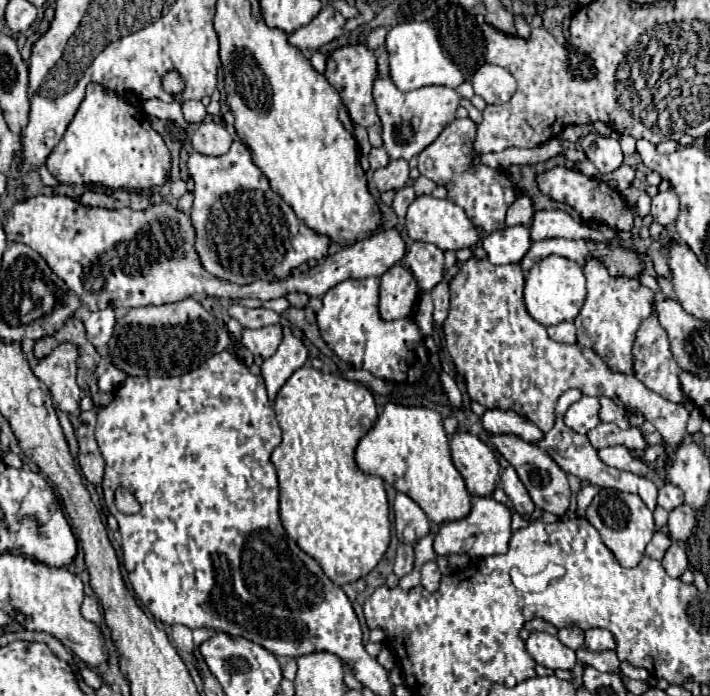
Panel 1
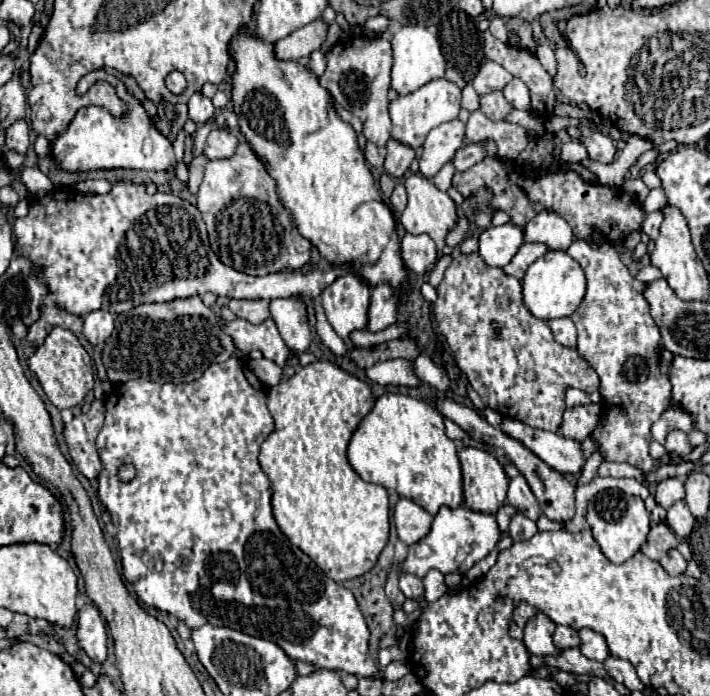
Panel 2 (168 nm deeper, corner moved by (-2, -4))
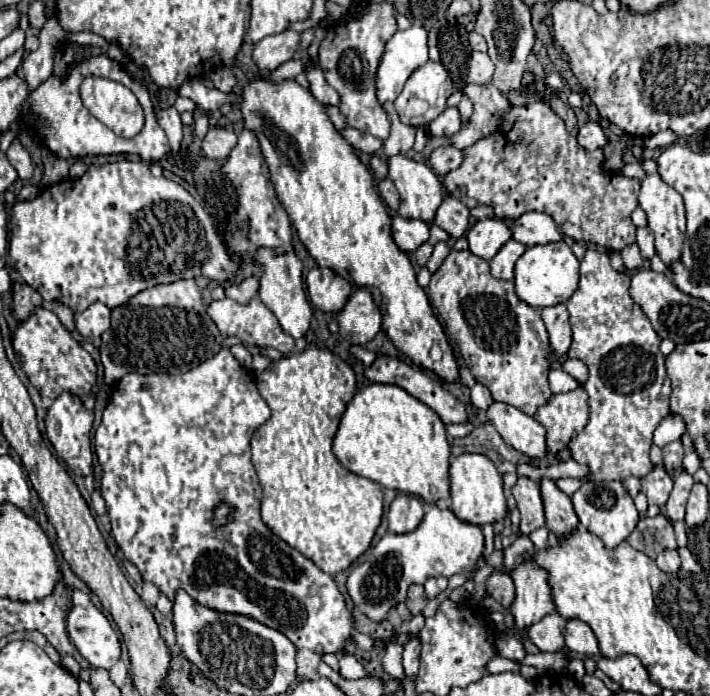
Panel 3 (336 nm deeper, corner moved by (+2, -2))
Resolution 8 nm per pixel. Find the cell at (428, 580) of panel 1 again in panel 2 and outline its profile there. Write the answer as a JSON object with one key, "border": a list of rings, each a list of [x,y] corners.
{"border":[[[430,570],[424,576],[424,598],[428,602],[436,602],[444,592],[446,592],[446,584],[444,584],[444,576],[438,570]]]}

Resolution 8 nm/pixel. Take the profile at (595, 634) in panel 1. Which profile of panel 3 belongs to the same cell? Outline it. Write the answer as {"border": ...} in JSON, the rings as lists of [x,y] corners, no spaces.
{"border":[[[576,618],[566,622],[564,642],[566,642],[566,648],[578,656],[596,656],[600,652],[592,628],[586,622]]]}

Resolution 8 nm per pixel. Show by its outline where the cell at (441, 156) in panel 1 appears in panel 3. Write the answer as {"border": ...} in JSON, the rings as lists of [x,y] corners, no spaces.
{"border":[[[452,106],[452,108],[446,108],[436,120],[432,120],[428,130],[432,136],[452,136],[452,134],[460,132],[464,126],[466,126],[466,122],[462,122],[458,108]]]}

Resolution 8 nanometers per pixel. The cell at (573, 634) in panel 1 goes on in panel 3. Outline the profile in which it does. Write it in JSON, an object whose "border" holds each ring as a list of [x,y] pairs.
{"border":[[[554,611],[536,624],[526,628],[526,636],[542,650],[542,652],[558,652],[564,648],[564,629],[566,620]]]}

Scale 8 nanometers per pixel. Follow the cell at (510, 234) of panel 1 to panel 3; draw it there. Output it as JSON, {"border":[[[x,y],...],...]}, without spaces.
{"border":[[[500,218],[478,220],[466,232],[470,252],[484,258],[484,260],[490,260],[510,238],[512,238],[512,232],[506,226],[506,222],[502,222]]]}

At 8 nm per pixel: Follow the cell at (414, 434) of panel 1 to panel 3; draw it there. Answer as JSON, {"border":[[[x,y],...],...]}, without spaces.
{"border":[[[368,384],[348,402],[332,444],[334,456],[350,472],[384,488],[436,502],[450,494],[450,444],[438,414],[396,384]]]}

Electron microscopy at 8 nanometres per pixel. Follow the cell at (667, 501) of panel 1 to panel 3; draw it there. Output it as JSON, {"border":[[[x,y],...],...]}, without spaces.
{"border":[[[652,468],[642,480],[642,492],[648,496],[650,504],[664,506],[672,492],[672,478],[664,468]]]}

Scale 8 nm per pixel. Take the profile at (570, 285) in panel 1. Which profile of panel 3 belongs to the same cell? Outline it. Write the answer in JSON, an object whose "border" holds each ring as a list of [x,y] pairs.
{"border":[[[564,240],[530,246],[514,266],[516,294],[532,308],[546,308],[568,302],[570,294],[574,294],[574,290],[578,288],[578,266],[578,258],[572,254],[570,246]]]}

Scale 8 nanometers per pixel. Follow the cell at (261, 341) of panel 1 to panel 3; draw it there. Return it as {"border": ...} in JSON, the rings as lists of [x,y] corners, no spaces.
{"border":[[[224,298],[224,300],[212,300],[210,306],[206,308],[208,316],[214,320],[222,336],[236,336],[242,342],[248,344],[258,344],[258,346],[272,346],[280,350],[282,354],[290,354],[294,350],[294,338],[282,330],[278,324],[278,318],[274,316],[272,310],[268,310],[260,298],[252,298],[248,304],[238,304],[236,300]]]}

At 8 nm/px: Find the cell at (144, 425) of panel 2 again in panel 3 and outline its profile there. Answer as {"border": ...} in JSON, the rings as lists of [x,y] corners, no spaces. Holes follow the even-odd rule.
{"border":[[[222,348],[218,354],[214,354],[210,360],[198,364],[196,368],[184,372],[184,374],[138,374],[138,372],[130,372],[126,374],[108,406],[104,408],[102,414],[102,422],[96,428],[94,434],[94,450],[98,456],[98,462],[102,466],[102,496],[106,500],[106,508],[112,520],[112,536],[116,538],[118,546],[124,552],[124,558],[130,560],[142,574],[142,578],[150,580],[152,584],[156,584],[170,600],[174,600],[174,590],[184,588],[196,602],[202,602],[204,606],[210,606],[214,610],[222,610],[222,612],[232,612],[232,614],[246,614],[270,628],[282,630],[296,648],[310,648],[316,654],[342,654],[342,650],[346,650],[348,640],[352,636],[354,630],[354,620],[350,616],[350,612],[346,610],[344,604],[344,596],[340,594],[336,582],[332,576],[324,574],[310,558],[302,556],[298,550],[294,550],[292,546],[288,546],[284,540],[280,540],[260,518],[260,502],[262,502],[262,486],[258,482],[258,476],[254,472],[254,466],[250,462],[250,438],[252,434],[270,418],[270,408],[266,404],[266,400],[260,396],[256,382],[252,378],[252,374],[240,366],[240,362],[232,356],[230,348]],[[220,502],[226,502],[234,508],[234,522],[222,528],[214,528],[210,524],[210,514],[212,508],[216,508]]]}

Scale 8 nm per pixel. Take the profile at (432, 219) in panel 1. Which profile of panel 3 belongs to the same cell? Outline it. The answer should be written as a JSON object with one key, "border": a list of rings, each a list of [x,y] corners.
{"border":[[[404,154],[388,158],[388,178],[396,184],[400,192],[402,218],[420,218],[432,222],[434,214],[442,202],[442,184],[434,170]]]}

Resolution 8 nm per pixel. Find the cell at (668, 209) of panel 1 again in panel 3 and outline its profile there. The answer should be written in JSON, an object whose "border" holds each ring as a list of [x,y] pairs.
{"border":[[[638,228],[636,244],[640,246],[640,254],[642,254],[644,260],[650,260],[656,254],[656,250],[654,250],[654,236],[652,236],[650,228]]]}

